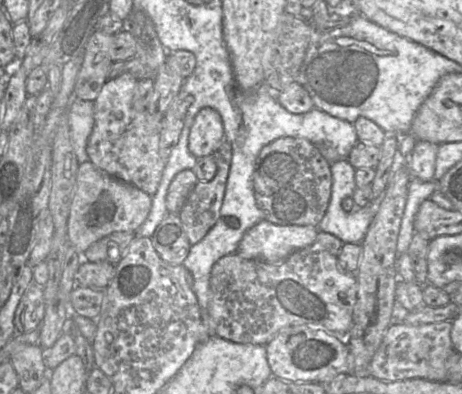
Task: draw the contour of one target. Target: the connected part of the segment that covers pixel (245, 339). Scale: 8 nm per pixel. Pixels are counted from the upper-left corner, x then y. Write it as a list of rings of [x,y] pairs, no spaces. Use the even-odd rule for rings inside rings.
[[[319,231],[311,245],[277,263],[245,259],[237,253],[220,258],[210,273],[208,313],[213,322],[213,334],[235,343],[266,346],[282,329],[306,325],[333,334],[347,345],[347,334],[353,325],[357,302],[358,281],[355,274],[342,271],[338,265],[338,255],[343,245],[336,236]]]

